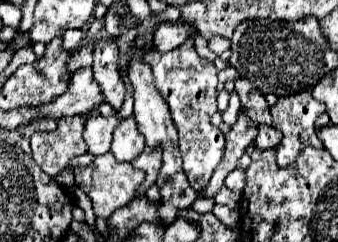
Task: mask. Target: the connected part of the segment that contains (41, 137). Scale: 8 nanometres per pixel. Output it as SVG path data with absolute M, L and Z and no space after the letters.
M63 116L57 120L55 132L35 132L31 136L33 158L45 174L57 176L75 156L87 152L83 126L83 116Z

